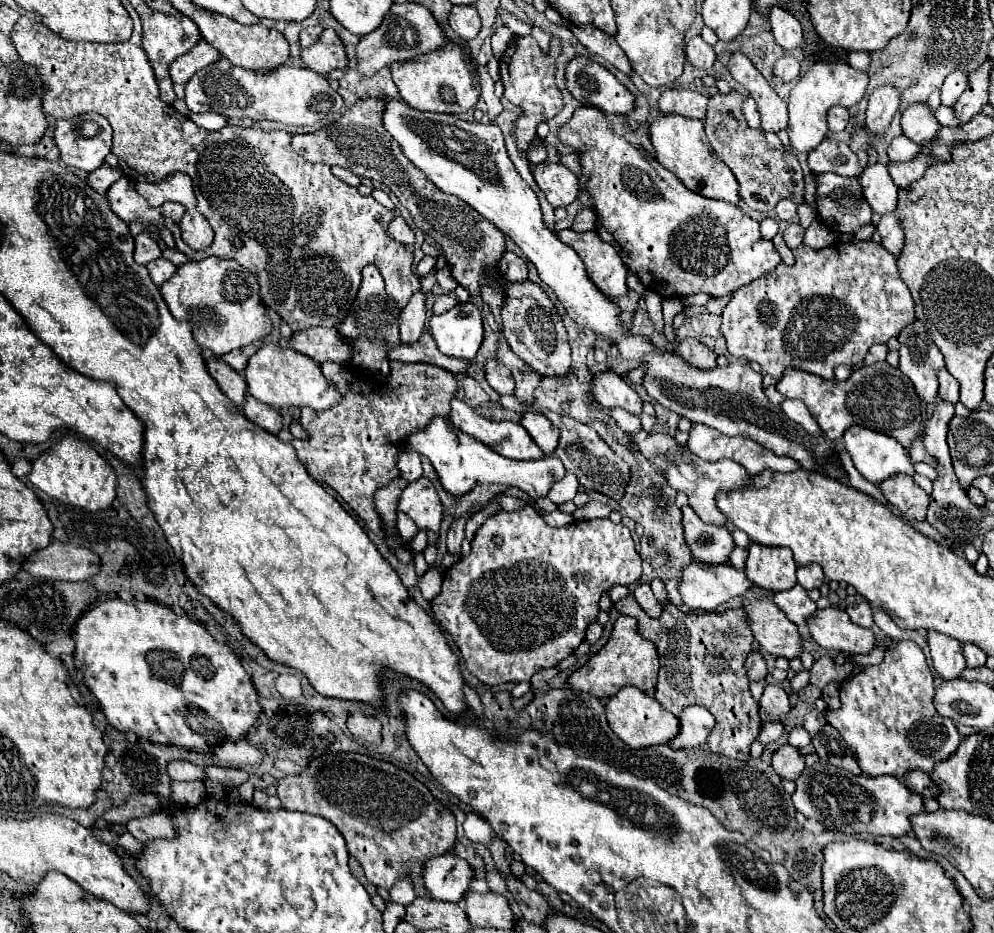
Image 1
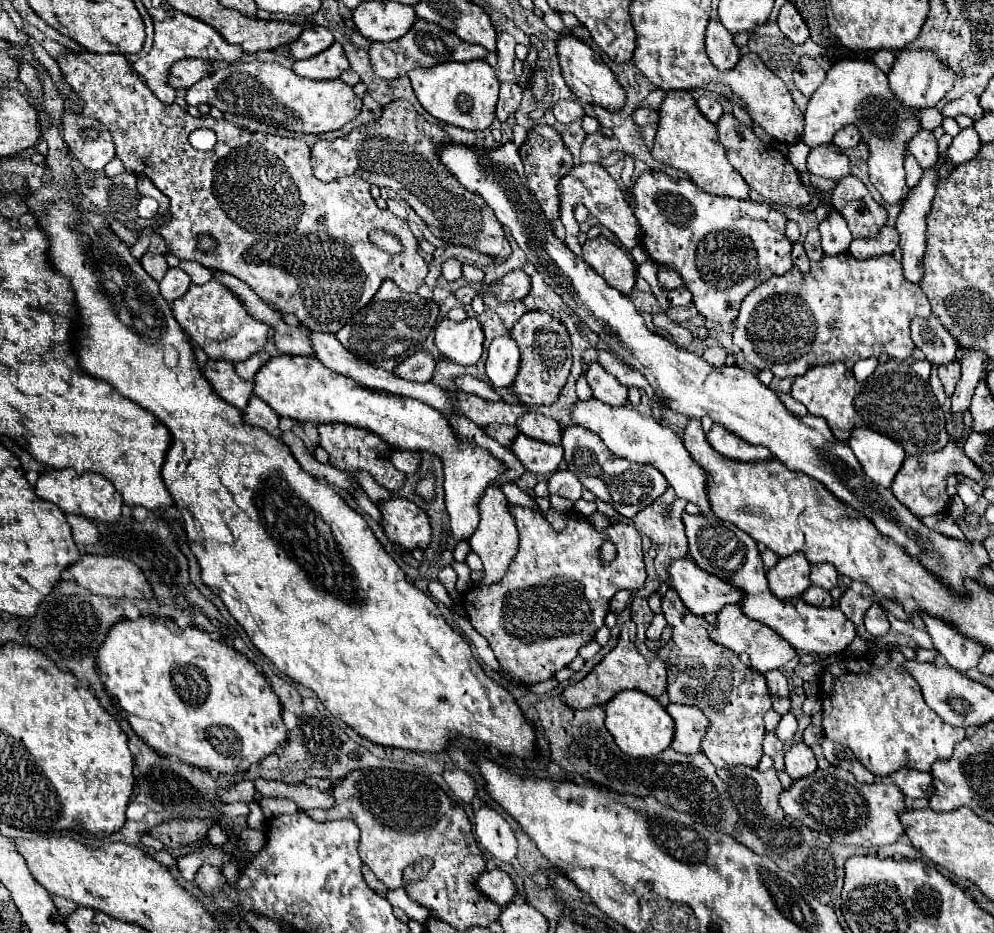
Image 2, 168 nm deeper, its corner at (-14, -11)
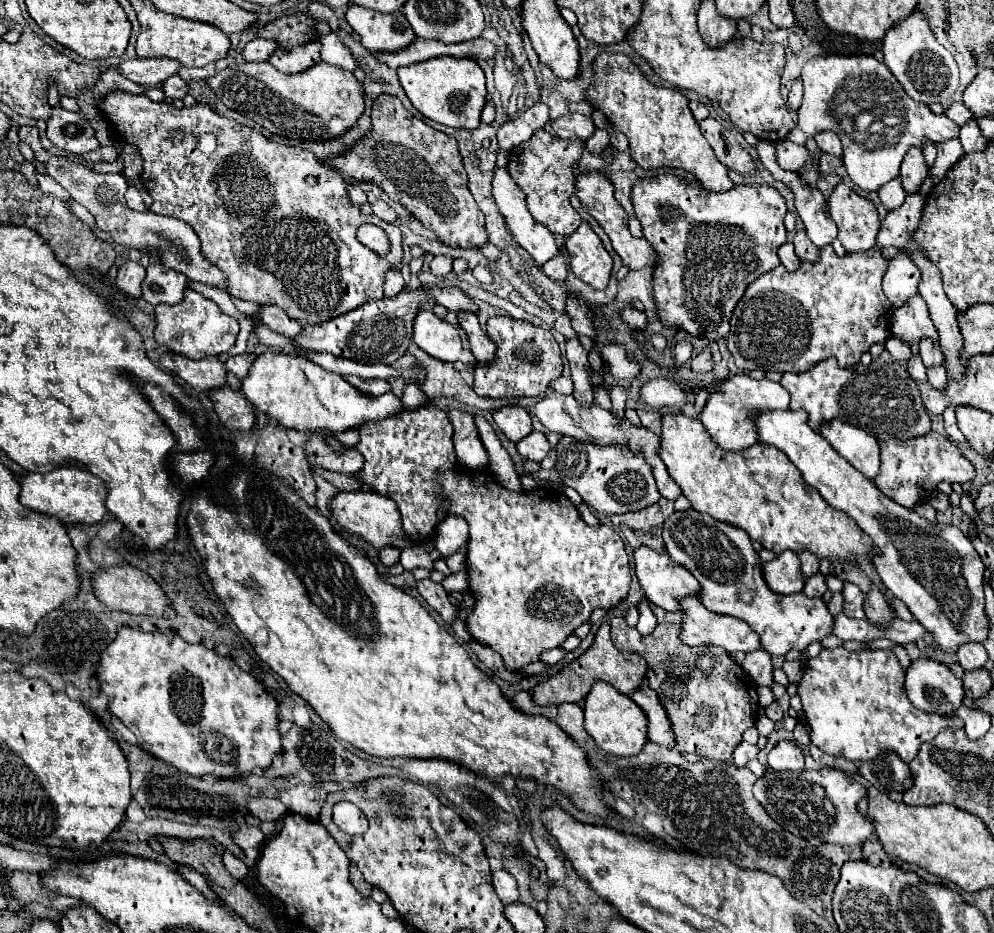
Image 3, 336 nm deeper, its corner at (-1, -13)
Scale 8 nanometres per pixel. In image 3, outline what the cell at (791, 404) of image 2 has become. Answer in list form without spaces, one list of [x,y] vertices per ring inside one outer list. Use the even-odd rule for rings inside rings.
[[[735,374],[715,384],[703,412],[699,414],[699,420],[721,448],[741,450],[757,442],[757,428],[753,428],[753,416],[757,416],[757,412],[787,410],[787,408],[789,408],[789,392],[779,382],[767,378],[753,380],[747,374]]]

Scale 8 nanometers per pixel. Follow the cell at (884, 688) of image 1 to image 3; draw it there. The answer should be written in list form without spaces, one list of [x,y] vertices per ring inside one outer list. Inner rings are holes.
[[[833,648],[819,652],[819,656],[811,658],[807,662],[805,674],[801,678],[801,690],[799,698],[803,704],[805,720],[811,730],[811,742],[833,756],[843,756],[851,762],[863,762],[863,760],[873,760],[877,754],[883,750],[893,750],[901,756],[901,760],[911,762],[917,756],[917,750],[921,744],[933,740],[939,732],[945,728],[953,726],[959,728],[963,726],[961,718],[941,718],[939,714],[929,714],[921,712],[915,708],[909,698],[905,696],[905,670],[901,668],[899,660],[891,650],[859,650],[859,652],[849,652],[845,648]]]

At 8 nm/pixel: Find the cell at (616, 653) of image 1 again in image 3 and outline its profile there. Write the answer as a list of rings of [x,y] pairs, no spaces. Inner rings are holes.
[[[601,624],[599,632],[595,634],[595,640],[591,644],[591,648],[581,654],[577,660],[573,660],[573,664],[565,666],[563,670],[559,670],[557,674],[541,680],[535,684],[535,688],[531,690],[531,698],[535,704],[539,706],[549,706],[549,704],[563,704],[563,702],[583,702],[585,696],[591,690],[591,684],[595,680],[603,680],[609,682],[613,688],[617,688],[623,694],[629,694],[631,690],[639,688],[643,684],[647,672],[647,662],[637,656],[635,652],[619,652],[611,638],[609,638],[609,624]]]

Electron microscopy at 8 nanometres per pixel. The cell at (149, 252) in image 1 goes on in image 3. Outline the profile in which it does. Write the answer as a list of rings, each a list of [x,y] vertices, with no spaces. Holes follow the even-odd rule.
[[[127,260],[117,272],[115,288],[121,290],[129,298],[139,298],[141,296],[143,278],[145,278],[145,268],[141,264],[137,264],[137,262]]]

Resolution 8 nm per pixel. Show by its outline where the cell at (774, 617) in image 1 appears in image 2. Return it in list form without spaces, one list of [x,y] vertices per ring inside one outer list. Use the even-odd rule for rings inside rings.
[[[730,604],[730,606],[724,606],[720,612],[718,612],[718,620],[716,620],[716,630],[710,634],[710,638],[730,650],[734,650],[736,654],[748,654],[750,660],[752,660],[752,668],[758,670],[760,674],[766,674],[770,670],[778,670],[782,668],[784,664],[788,664],[792,658],[798,656],[798,652],[786,642],[782,640],[772,628],[768,628],[766,624],[758,622],[758,620],[752,620],[744,614],[742,606],[740,604]]]

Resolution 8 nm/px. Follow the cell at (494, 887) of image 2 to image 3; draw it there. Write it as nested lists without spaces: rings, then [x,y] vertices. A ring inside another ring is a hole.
[[[507,870],[493,872],[493,888],[503,904],[513,904],[519,900],[519,888],[517,880]]]

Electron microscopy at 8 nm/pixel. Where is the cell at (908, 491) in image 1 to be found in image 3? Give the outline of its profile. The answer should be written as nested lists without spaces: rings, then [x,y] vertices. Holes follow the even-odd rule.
[[[931,432],[929,436],[917,436],[917,438],[909,438],[909,440],[887,440],[885,444],[881,444],[881,470],[879,470],[879,474],[875,476],[873,482],[877,484],[877,488],[885,496],[889,496],[897,504],[911,510],[911,508],[915,508],[917,502],[925,500],[927,494],[933,492],[939,482],[969,482],[973,476],[975,476],[975,470],[973,470],[971,462],[961,454],[957,444],[951,442],[943,434]]]

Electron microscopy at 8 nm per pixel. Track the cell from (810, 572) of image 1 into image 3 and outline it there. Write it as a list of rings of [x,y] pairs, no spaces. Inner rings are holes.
[[[803,550],[799,552],[799,558],[801,558],[801,570],[805,576],[813,576],[819,572],[819,558],[813,556],[813,552]]]

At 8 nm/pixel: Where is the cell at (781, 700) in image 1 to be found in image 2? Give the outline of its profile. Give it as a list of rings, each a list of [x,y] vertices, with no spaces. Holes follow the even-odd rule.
[[[772,670],[772,672],[766,672],[764,674],[766,682],[768,682],[768,688],[774,696],[780,696],[780,698],[788,698],[790,700],[790,686],[786,682],[786,678],[778,672],[778,670]]]

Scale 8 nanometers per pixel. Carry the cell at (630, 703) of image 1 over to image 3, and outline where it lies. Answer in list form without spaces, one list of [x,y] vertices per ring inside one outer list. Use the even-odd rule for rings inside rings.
[[[593,682],[589,696],[583,702],[585,730],[595,738],[601,750],[617,756],[635,756],[647,742],[647,716],[629,700],[629,696],[617,692],[611,684]]]

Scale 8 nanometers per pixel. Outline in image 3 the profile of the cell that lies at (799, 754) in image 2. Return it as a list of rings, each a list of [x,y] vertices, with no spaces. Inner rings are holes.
[[[791,740],[779,742],[769,752],[769,766],[773,770],[797,770],[797,772],[801,772],[805,766],[803,748]]]

